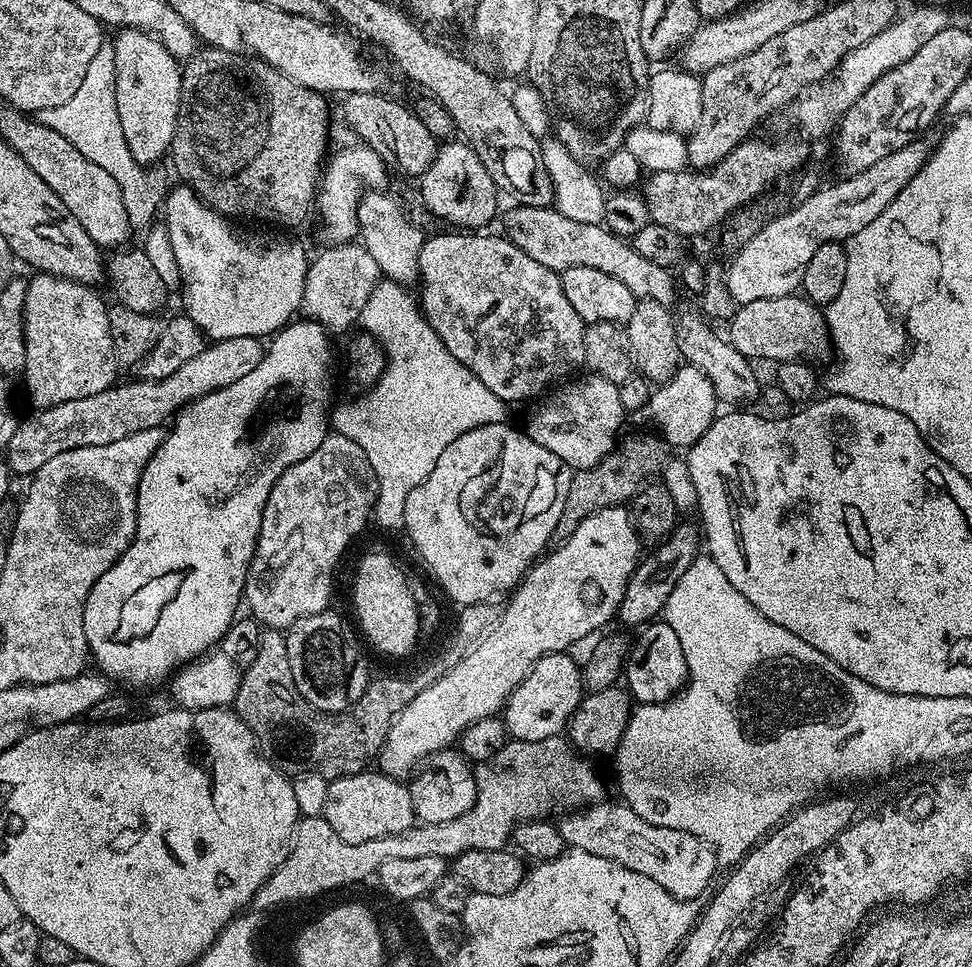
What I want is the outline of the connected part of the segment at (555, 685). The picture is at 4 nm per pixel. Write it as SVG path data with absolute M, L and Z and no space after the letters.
M568 652L548 653L508 695L502 709L502 719L504 731L511 739L542 742L542 738L559 736L567 729L574 710L586 695L581 669L570 657Z

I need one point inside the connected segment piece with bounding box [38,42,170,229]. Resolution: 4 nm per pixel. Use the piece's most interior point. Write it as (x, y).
(90, 120)

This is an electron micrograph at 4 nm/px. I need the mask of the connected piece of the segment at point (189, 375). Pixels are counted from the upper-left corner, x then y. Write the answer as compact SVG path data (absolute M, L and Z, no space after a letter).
M231 336L201 347L197 356L182 362L182 366L178 366L178 370L174 370L174 374L161 380L137 378L137 380L130 381L129 384L117 382L111 388L102 390L98 394L90 394L86 398L74 398L74 402L62 402L58 406L29 411L29 416L25 420L23 417L17 423L6 449L9 473L15 474L17 477L20 475L28 478L46 462L50 462L50 458L54 458L54 454L62 454L66 450L74 450L78 446L106 446L106 442L118 442L118 438L138 434L138 430L150 430L167 425L185 404L218 388L230 386L230 382L238 382L238 378L250 374L250 370L254 370L254 366L258 366L262 362L265 347L265 341L259 336Z

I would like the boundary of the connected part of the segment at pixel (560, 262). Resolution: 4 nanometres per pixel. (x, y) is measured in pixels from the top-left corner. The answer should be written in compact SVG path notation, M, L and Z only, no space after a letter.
M512 206L504 216L503 235L518 246L534 262L552 268L557 274L574 266L594 266L610 278L618 278L636 296L637 301L656 300L660 304L671 305L678 290L677 281L672 281L673 273L667 268L638 254L638 250L627 239L615 236L603 223L576 222L558 212L555 207L539 208L538 206Z

